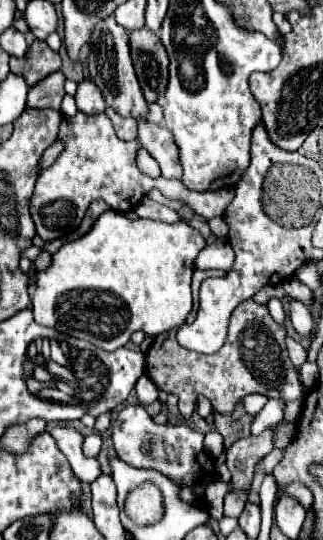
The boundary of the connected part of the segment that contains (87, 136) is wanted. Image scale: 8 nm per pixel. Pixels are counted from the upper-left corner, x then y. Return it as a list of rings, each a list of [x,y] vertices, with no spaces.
[[[76,114],[70,120],[62,120],[58,140],[66,142],[58,160],[40,172],[36,180],[34,194],[30,198],[30,214],[36,226],[36,234],[43,240],[60,238],[78,226],[86,214],[86,208],[92,200],[102,198],[110,204],[110,208],[118,212],[128,212],[142,202],[142,198],[152,190],[159,189],[167,198],[184,202],[196,214],[206,220],[222,216],[222,210],[228,206],[230,198],[234,198],[234,188],[224,188],[218,192],[196,192],[188,189],[181,180],[168,180],[160,176],[153,179],[144,176],[136,166],[136,152],[140,150],[140,142],[124,142],[116,136],[112,120],[106,114]]]

